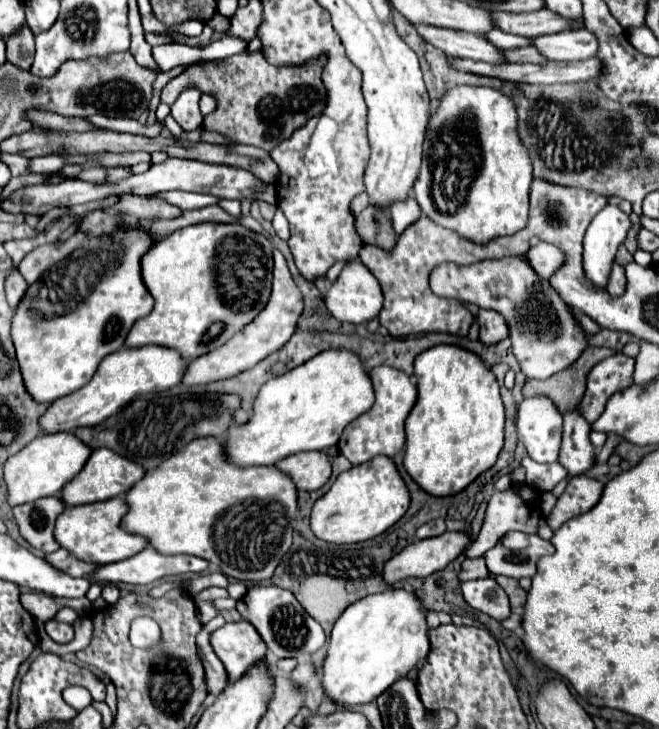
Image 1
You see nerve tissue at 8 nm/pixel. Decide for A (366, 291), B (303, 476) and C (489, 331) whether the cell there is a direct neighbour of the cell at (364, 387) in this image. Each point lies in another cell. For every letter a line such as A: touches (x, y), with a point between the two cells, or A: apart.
A: apart
B: touches (300, 452)
C: apart

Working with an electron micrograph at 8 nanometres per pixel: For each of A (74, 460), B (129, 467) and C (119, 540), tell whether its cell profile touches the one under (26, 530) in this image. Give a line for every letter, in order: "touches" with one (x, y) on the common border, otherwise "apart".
A: touches (35, 499)
B: touches (63, 500)
C: touches (54, 527)

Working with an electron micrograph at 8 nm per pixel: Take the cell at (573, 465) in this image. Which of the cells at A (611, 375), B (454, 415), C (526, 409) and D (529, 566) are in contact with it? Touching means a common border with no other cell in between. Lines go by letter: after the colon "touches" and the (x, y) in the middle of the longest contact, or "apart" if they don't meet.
A: touches (583, 417)
B: apart
C: touches (561, 438)
D: apart

